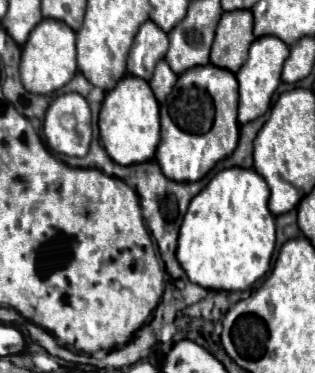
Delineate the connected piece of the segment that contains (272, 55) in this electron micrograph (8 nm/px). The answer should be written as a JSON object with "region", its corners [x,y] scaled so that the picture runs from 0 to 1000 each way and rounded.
{"region":[[[832,97],[832,102],[806,107],[806,118],[794,123],[787,161],[749,198],[749,214],[762,225],[762,284],[756,284],[762,332],[813,322],[857,290],[863,252],[876,247],[876,236],[889,225],[889,193],[895,193],[895,172],[908,155],[914,155],[914,123],[889,118],[889,107],[876,107],[876,97]]]}

